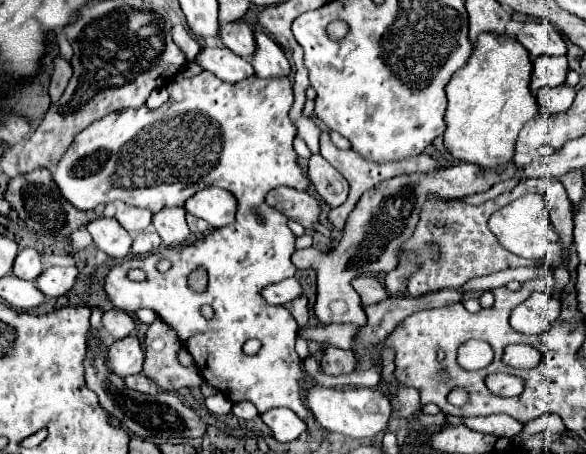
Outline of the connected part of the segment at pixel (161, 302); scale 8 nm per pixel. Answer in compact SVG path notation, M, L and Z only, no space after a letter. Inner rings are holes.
M204 71L204 73L200 73L198 77L192 77L192 79L186 79L186 77L180 77L180 75L174 77L174 81L170 81L170 85L168 85L168 91L170 91L170 99L168 99L162 107L158 107L158 109L140 107L140 109L124 109L124 111L120 111L120 113L116 113L116 115L110 113L110 115L106 115L104 119L92 123L92 125L90 125L88 129L84 129L82 133L78 133L78 137L72 141L70 149L66 151L66 157L62 157L62 161L60 161L60 163L56 165L56 169L52 171L52 179L54 179L56 187L58 187L58 191L62 193L62 197L64 197L66 201L70 201L70 205L74 205L74 207L80 209L80 211L94 209L94 207L100 205L100 203L106 205L106 203L110 203L110 201L122 201L122 203L126 203L126 205L146 207L146 209L150 209L152 213L158 213L158 211L164 209L164 207L182 207L188 197L192 197L192 195L198 193L200 189L206 189L206 187L212 187L212 185L230 191L230 193L238 199L238 219L236 219L234 225L226 225L226 227L220 227L220 229L212 229L212 231L208 231L204 237L200 237L200 239L196 239L196 241L192 241L192 243L186 243L184 247L167 248L164 249L164 251L146 255L144 259L142 259L142 257L132 257L132 259L124 261L122 265L114 267L114 269L108 273L104 287L106 287L106 293L108 293L110 301L112 301L118 309L122 309L122 311L126 311L126 313L134 313L134 311L138 311L138 309L142 309L142 307L154 309L154 311L162 317L162 321L166 321L166 323L178 333L182 345L192 353L196 365L200 367L200 373L202 373L202 377L206 379L206 383L210 383L212 387L216 387L216 389L218 389L220 393L224 393L230 401L252 401L252 403L256 405L258 413L266 413L268 409L274 409L274 407L286 407L286 409L292 409L300 419L306 419L306 417L308 417L308 407L306 407L306 403L304 403L304 371L302 371L302 367L300 367L300 357L298 357L298 353L294 351L294 341L296 341L298 325L296 325L294 317L292 317L284 307L272 307L272 305L268 305L268 303L262 299L262 295L260 295L260 291L262 291L264 285L282 281L282 279L292 277L292 275L296 273L296 267L294 267L294 263L290 261L290 255L294 253L296 235L288 229L288 225L286 225L288 219L286 219L282 213L278 213L276 209L272 209L270 205L266 205L266 201L264 201L264 199L266 199L266 193L268 193L270 189L274 189L274 187L280 187L280 185L288 185L288 187L294 187L294 189L300 189L300 191L304 191L304 189L310 185L308 177L306 177L304 171L298 167L298 163L296 163L296 157L298 157L298 155L296 155L296 151L292 149L292 141L294 141L294 137L296 137L296 127L292 125L292 121L290 121L290 117L288 117L288 111L290 111L290 107L292 107L292 103L294 103L292 83L290 83L288 77L282 77L282 79L260 79L260 77L254 75L254 77L248 77L248 79L244 79L244 81L232 85L232 83L220 81L216 75ZM258 213L264 217L264 223L258 223ZM160 259L168 259L168 261L172 263L172 267L170 267L166 273L160 273L160 271L156 269L156 265L158 265ZM200 265L208 271L208 289L206 289L204 293L192 291L192 289L188 287L188 283L186 283L186 277L188 277L196 267L200 267ZM130 269L142 269L142 271L146 273L146 279L144 279L144 281L130 281L130 279L128 279L128 271L130 271ZM204 303L208 303L208 305L214 307L214 313L216 313L216 315L214 315L212 321L206 321L206 319L202 317L202 313L200 313L200 307L202 307ZM248 339L260 339L260 343L262 343L262 349L260 349L258 355L254 355L254 357L248 357L248 355L242 351L242 345L244 345Z

